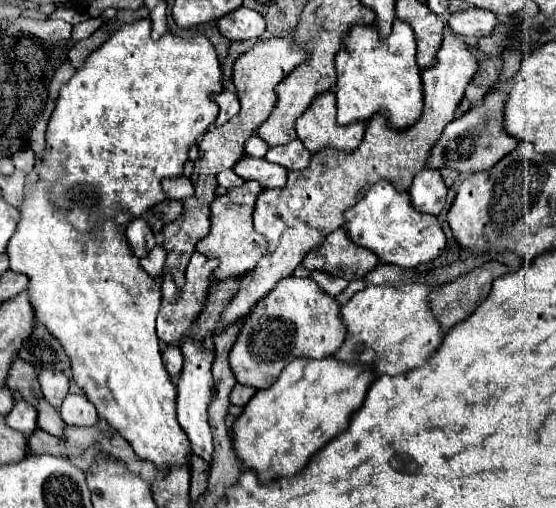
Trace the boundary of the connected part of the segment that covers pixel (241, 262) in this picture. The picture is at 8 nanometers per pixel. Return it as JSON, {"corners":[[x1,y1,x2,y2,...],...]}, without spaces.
{"corners":[[245,181,241,187,229,189,227,193,219,195,213,203,211,203,211,229,209,235,205,239,201,239,197,243,197,251,217,259,219,267,215,269,215,273,211,275,211,283,221,283,227,279,237,279,241,275,245,275,247,271,251,271,257,261,261,259,261,255,265,253,265,239,253,229,253,209,255,209,255,201,257,195,261,193,261,185,255,181]]}

